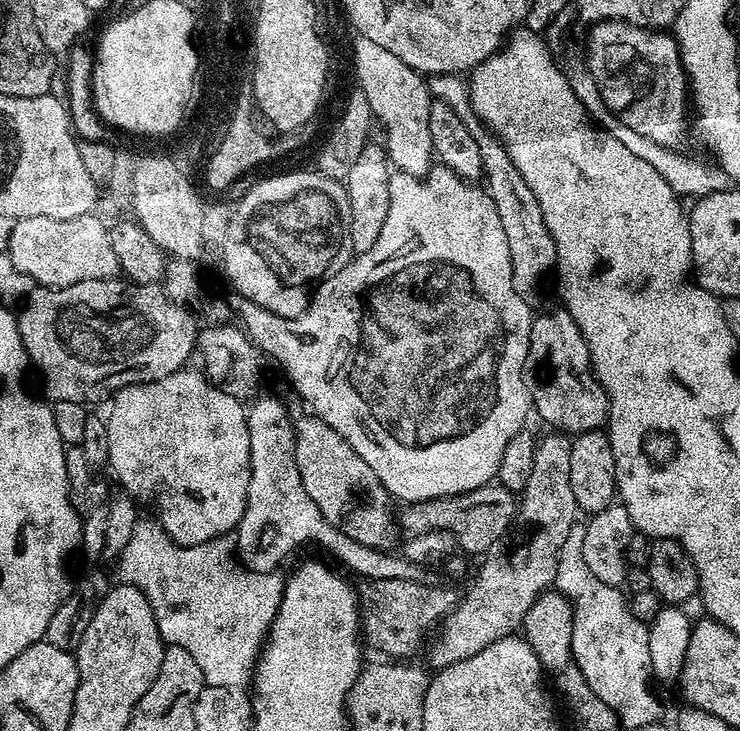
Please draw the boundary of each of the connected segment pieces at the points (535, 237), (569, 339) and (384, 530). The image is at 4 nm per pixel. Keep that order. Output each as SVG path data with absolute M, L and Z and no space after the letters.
M433 75L427 81L428 91L435 99L441 100L457 112L458 117L469 128L470 134L477 140L484 163L483 175L488 180L486 191L491 196L498 210L498 219L502 222L502 230L506 230L506 243L510 245L510 262L512 263L512 285L525 298L532 298L540 279L551 273L556 266L556 243L546 230L546 222L542 218L542 206L526 186L526 178L518 174L518 166L510 158L510 154L500 144L500 139L493 136L472 113L468 103L468 86L459 75Z
M559 310L560 312L544 312L533 315L532 325L530 326L530 346L526 354L526 362L524 363L524 381L528 387L528 392L532 396L532 406L535 415L540 415L548 424L553 424L553 429L559 430L564 434L579 434L581 432L595 432L603 429L608 423L608 396L604 392L604 387L600 385L600 381L596 379L592 371L592 355L588 352L588 343L582 334L582 330L578 328L578 322L574 322L574 318L567 310Z
M307 414L295 421L296 431L296 460L298 473L306 492L314 500L314 505L322 512L326 521L332 523L348 534L351 538L362 542L364 546L392 550L397 547L398 524L394 519L394 508L390 503L388 491L382 482L354 454L354 450L326 422L322 422L314 414Z

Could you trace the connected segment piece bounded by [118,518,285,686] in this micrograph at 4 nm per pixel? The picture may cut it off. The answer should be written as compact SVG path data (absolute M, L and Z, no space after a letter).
M140 518L134 526L130 542L119 554L119 579L140 588L154 610L160 637L165 645L177 644L190 650L204 675L207 686L244 686L253 679L260 649L264 647L273 618L278 614L285 577L279 571L254 573L237 559L231 539L221 538L194 546L176 543L154 518Z

